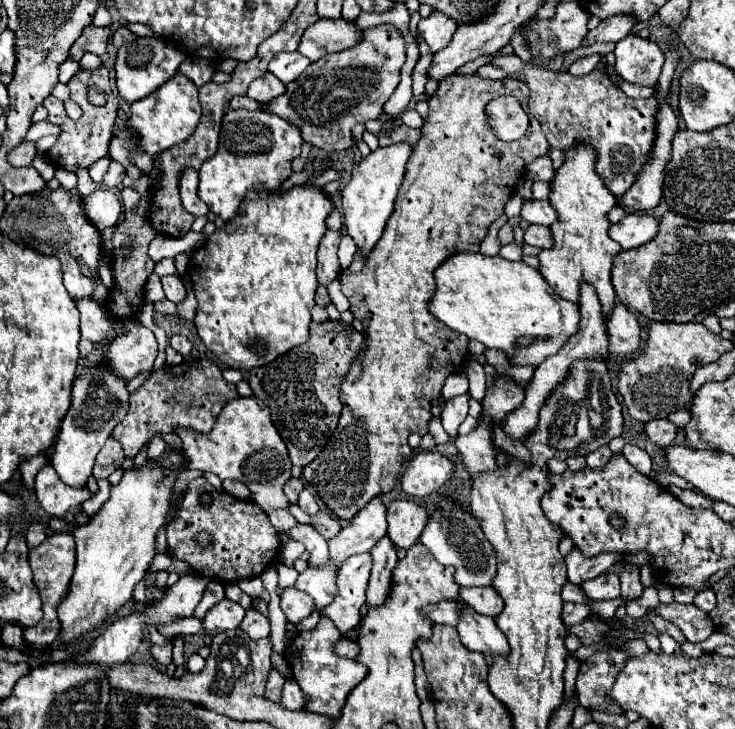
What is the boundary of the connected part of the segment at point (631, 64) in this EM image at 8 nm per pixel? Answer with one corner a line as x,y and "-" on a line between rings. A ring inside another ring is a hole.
627,35
615,45
615,69
621,79
629,83
643,83
653,87
659,79
665,55
657,43
641,39
637,35

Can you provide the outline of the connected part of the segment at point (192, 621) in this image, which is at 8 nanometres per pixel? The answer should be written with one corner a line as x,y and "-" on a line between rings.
191,616
180,619
174,623
164,625
160,627
158,631
166,636
176,636
180,633
193,635
204,631
203,620
198,619
195,616

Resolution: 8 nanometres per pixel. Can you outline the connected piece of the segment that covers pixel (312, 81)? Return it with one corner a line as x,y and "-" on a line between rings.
389,23
365,29
363,41
359,45
345,49
341,53
327,55
327,57
311,63
303,71
303,79
295,79
291,85
287,85
287,95
279,95
279,99
275,99
275,103
269,103
269,111
277,113
279,117
287,119
289,123
295,123
301,129
303,139
307,143
311,143
313,147
319,147
327,153
349,149
353,145
351,129
357,123
365,123
369,119
379,117
385,101
391,97
391,93
395,91
395,87
399,83
399,73
401,73
403,63
405,63
405,39
399,29
395,29

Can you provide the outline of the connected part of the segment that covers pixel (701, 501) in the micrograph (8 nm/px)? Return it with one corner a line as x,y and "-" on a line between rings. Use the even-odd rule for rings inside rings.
667,487
679,501
683,501
687,507
711,507
713,501
709,497
703,497
701,493
697,491
685,491
685,489
679,489
679,487

